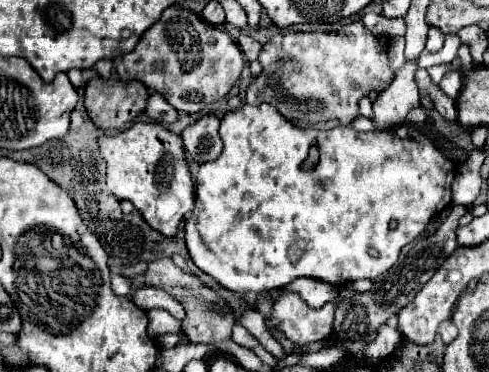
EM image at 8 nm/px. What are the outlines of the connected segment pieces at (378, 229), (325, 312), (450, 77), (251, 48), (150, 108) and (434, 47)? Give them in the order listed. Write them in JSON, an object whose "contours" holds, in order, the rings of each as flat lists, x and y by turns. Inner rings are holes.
{"contours":[[[263,103,257,107,245,105,237,111,227,113,221,121,221,139,223,139,223,153,215,161,203,163,199,167,195,209,193,209,191,219,185,223,185,245,189,243,189,249,187,249,189,257,201,271,211,275,221,287,235,291,235,293,249,293,249,291,263,293,263,291,281,289,287,283,295,281,297,277,311,277,311,279,325,281,331,285,343,285,343,281,357,281,357,279,375,279,381,273,389,271,399,259,401,249,413,239,417,239,419,235,423,235,429,219,451,203,451,183,455,179,453,165,441,155,441,151,425,135,421,135,417,129,411,129,407,125,403,125,403,135,399,135,399,131,395,129,361,133,349,125,335,127,331,131,299,129,291,125,289,121,285,121,285,117,277,109,273,109,273,105],[311,145,319,147,319,163,313,171,305,171,301,169,301,163,307,159]],[[287,293,275,301,271,319,265,319,269,331,281,331,295,345,309,345,325,341,333,333,333,319,339,299,323,305,321,309,307,307,299,295]],[[449,71,439,83,439,89,451,99,457,99,461,87,463,87,463,73,461,71]],[[239,35,237,43,239,43,239,49,245,53,247,61,255,61,255,59,259,57,261,43,259,43,259,41,255,41,253,37,249,37,249,35]],[[151,93,145,113,153,121,161,121,161,123,173,123,173,121,177,121,177,111,171,105,167,105,167,101,159,93]],[[431,27,429,29,429,39,427,39,427,51,437,53,443,47,443,41,445,41,445,35,437,27]]]}

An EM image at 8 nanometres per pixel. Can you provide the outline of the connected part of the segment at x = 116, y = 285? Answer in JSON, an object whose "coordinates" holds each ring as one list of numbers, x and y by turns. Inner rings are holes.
{"coordinates":[[111,275,111,289,115,295,125,297,131,291,131,279,127,279,123,275]]}

